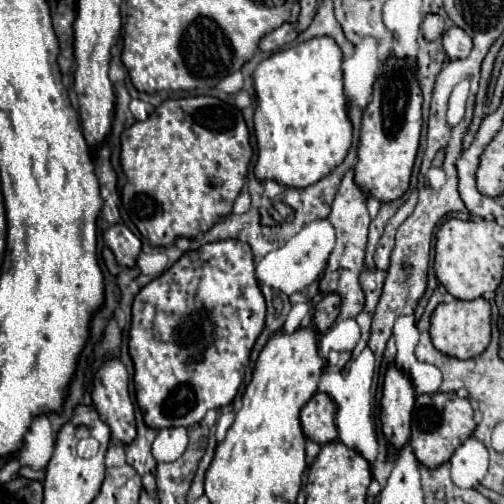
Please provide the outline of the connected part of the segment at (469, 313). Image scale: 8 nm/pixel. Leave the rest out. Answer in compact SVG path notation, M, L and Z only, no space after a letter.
M454 298L450 302L438 304L438 308L432 314L432 322L430 322L432 344L448 356L454 356L454 358L460 358L460 360L476 358L490 344L490 336L492 336L490 302L484 300L484 298L476 298L476 300L470 300L470 302Z

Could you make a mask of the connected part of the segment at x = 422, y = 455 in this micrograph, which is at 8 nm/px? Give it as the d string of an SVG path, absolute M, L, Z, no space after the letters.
M436 392L436 394L422 394L416 396L414 412L412 412L412 436L410 436L410 446L414 448L416 458L428 466L436 468L444 462L450 460L454 450L468 438L472 436L476 428L474 422L474 410L468 398L460 398L454 392Z

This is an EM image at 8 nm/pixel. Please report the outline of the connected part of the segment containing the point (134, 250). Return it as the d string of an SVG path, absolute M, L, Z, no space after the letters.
M124 224L110 226L104 232L104 242L114 252L120 266L132 268L136 264L136 258L140 254L140 240Z

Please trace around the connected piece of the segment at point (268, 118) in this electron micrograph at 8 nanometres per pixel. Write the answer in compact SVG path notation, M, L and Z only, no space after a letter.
M330 36L306 40L262 60L254 70L254 88L258 98L254 112L258 162L254 166L254 174L258 180L278 180L290 188L306 188L328 176L328 172L346 158L352 144L352 122L342 84L342 52Z

